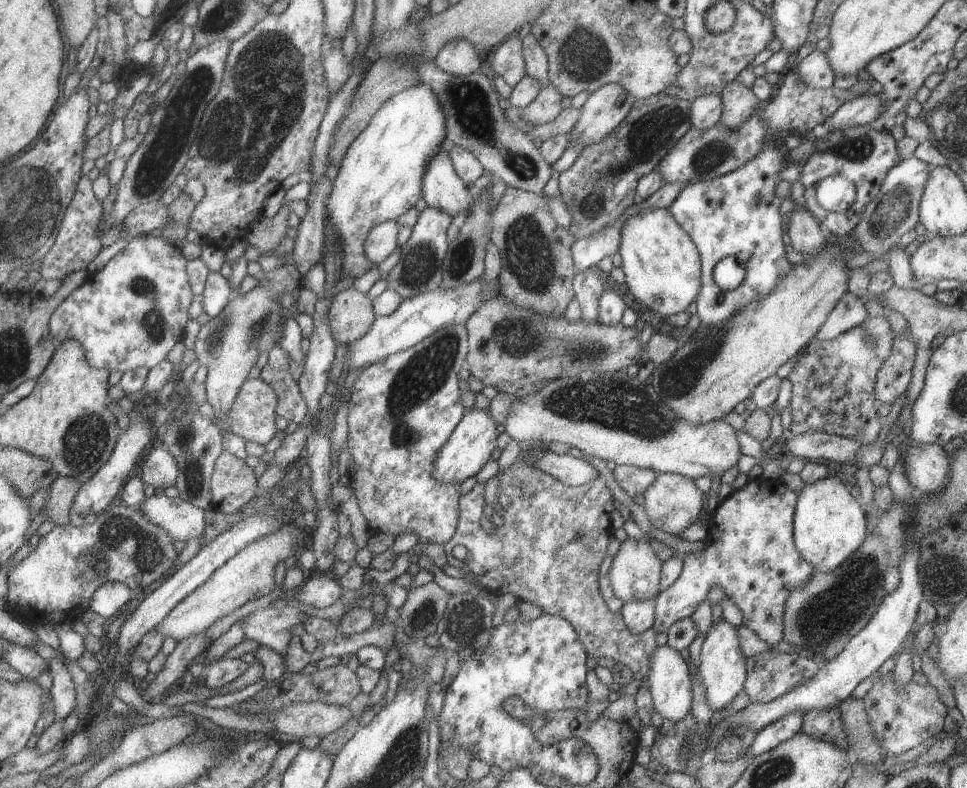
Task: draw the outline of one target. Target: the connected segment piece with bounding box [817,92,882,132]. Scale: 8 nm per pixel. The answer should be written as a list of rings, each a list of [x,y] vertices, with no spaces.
[[[865,93],[861,96],[841,103],[817,131],[827,132],[829,129],[840,129],[872,123],[882,111],[882,100],[878,93]]]

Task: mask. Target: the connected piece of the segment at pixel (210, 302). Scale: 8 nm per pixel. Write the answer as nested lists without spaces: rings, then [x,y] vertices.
[[[209,271],[202,291],[202,312],[217,316],[230,301],[231,286],[219,271]]]

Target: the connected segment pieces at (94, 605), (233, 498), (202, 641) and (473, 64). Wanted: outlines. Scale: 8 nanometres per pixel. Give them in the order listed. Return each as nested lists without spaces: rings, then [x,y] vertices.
[[[120,582],[100,584],[91,595],[88,608],[106,621],[112,619],[132,598],[132,590]]]
[[[224,449],[214,462],[210,478],[211,509],[236,513],[255,497],[257,484],[253,469]]]
[[[203,629],[197,634],[186,636],[177,641],[173,651],[166,656],[163,668],[149,682],[149,686],[141,692],[146,701],[149,701],[150,698],[160,697],[161,692],[167,686],[171,686],[171,683],[175,683],[175,680],[181,680],[183,672],[193,658],[208,649],[211,641],[205,630]]]
[[[450,40],[433,59],[435,66],[444,73],[466,76],[479,71],[479,56],[474,46],[466,40]]]

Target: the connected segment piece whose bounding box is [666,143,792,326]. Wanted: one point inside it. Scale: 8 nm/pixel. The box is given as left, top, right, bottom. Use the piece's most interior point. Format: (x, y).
(735, 214)

